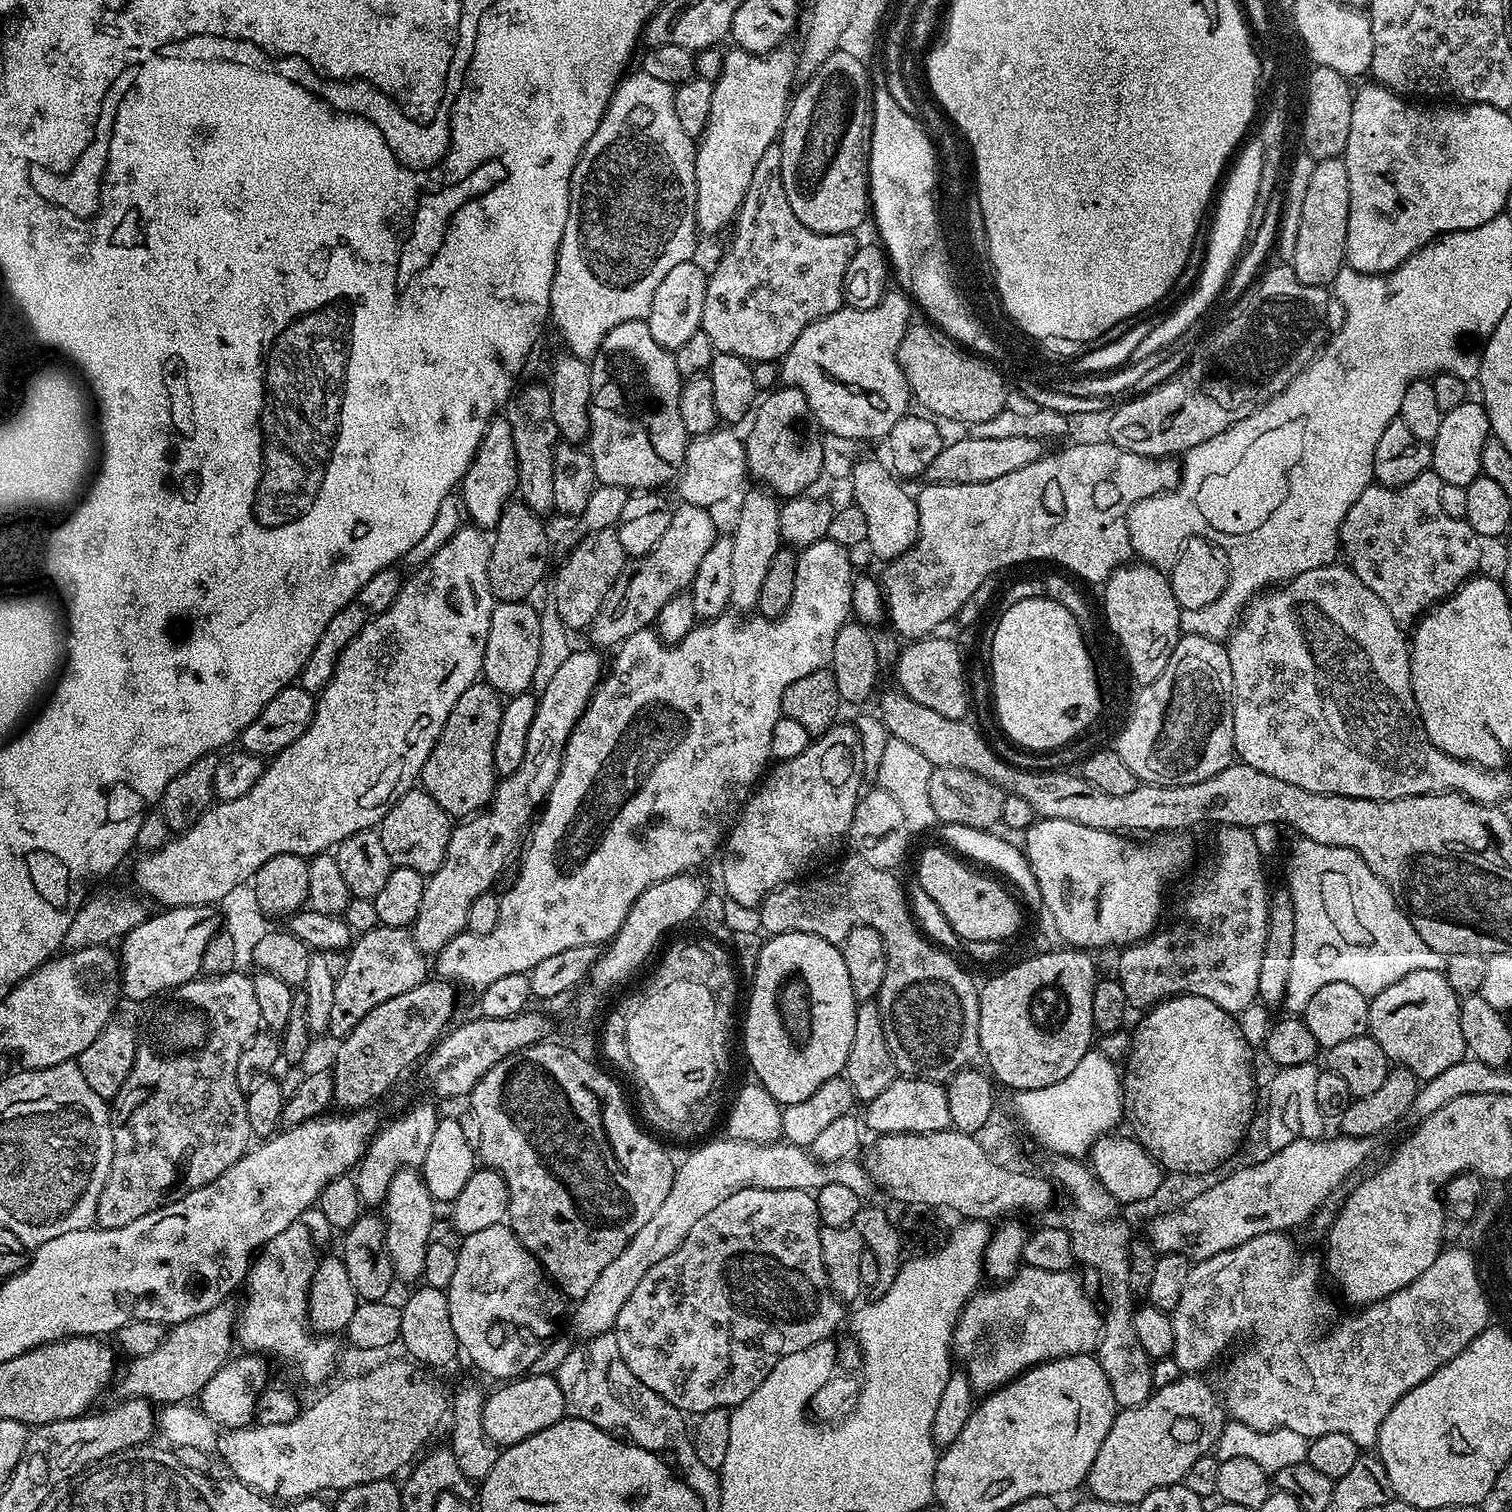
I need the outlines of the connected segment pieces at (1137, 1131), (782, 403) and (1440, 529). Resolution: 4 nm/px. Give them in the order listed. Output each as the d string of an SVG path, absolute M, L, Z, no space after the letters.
M1186 995L1169 996L1168 999L1153 1004L1141 1016L1144 1017L1141 1018L1136 1032L1131 1033L1132 1047L1128 1050L1126 1063L1122 1068L1124 1115L1126 1124L1132 1127L1130 1129L1131 1135L1139 1140L1140 1145L1156 1159L1156 1163L1160 1165L1161 1169L1167 1170L1169 1173L1214 1170L1220 1164L1235 1156L1240 1150L1240 1145L1244 1143L1244 1136L1248 1132L1248 1126L1257 1111L1255 1108L1258 1106L1255 1082L1252 1077L1254 1052L1253 1049L1248 1049L1248 1040L1244 1037L1239 1022L1236 1021L1239 1019L1233 1013L1222 1010L1222 1006L1210 1002L1210 998Z
M780 386L765 396L751 417L752 429L743 437L747 475L780 498L807 493L824 470L821 429L812 419L806 398L796 388Z
M1431 470L1418 474L1414 482L1406 482L1406 486L1397 488L1373 482L1358 494L1358 502L1350 506L1346 518L1340 523L1340 548L1343 555L1344 552L1348 555L1347 567L1362 578L1378 598L1382 598L1382 606L1390 610L1390 618L1401 626L1415 625L1428 609L1455 594L1466 581L1477 575L1479 569L1476 567L1480 564L1482 538L1464 519L1449 518L1442 511L1443 485L1438 474Z

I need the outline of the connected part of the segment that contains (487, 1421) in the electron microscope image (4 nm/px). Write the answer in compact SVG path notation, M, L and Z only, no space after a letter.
M525 1374L501 1384L504 1385L497 1392L489 1391L485 1395L482 1410L482 1422L486 1426L486 1434L490 1434L496 1445L517 1444L530 1438L530 1434L538 1434L538 1430L546 1430L565 1419L562 1386L558 1386L555 1375Z

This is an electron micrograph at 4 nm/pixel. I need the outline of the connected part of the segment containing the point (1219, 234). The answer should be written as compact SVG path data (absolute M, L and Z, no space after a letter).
M1259 134L1253 135L1252 141L1250 140L1235 153L1234 159L1219 185L1218 195L1214 200L1214 211L1211 213L1211 216L1213 215L1212 233L1208 236L1208 253L1204 256L1204 269L1200 272L1200 281L1197 282L1196 289L1161 324L1160 321L1153 323L1152 327L1133 343L1131 363L1139 363L1148 354L1162 350L1163 347L1172 348L1175 345L1175 340L1215 302L1216 295L1225 291L1228 277L1232 275L1232 269L1249 239L1250 213L1254 210L1258 186L1262 180L1262 168L1264 160L1267 158L1266 147Z

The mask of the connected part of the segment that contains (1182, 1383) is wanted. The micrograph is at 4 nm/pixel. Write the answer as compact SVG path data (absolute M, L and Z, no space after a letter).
M1184 1374L1180 1379L1170 1382L1170 1386L1162 1386L1155 1389L1152 1395L1149 1396L1146 1402L1142 1402L1133 1408L1122 1408L1117 1411L1114 1422L1110 1426L1110 1434L1106 1434L1106 1442L1102 1442L1102 1450L1098 1450L1098 1458L1094 1458L1094 1466L1090 1466L1088 1471L1088 1478L1086 1481L1086 1488L1089 1488L1089 1493L1102 1494L1102 1498L1111 1504L1126 1504L1135 1506L1140 1501L1146 1498L1146 1494L1150 1494L1159 1488L1165 1488L1171 1484L1181 1483L1186 1474L1186 1470L1190 1470L1190 1466L1194 1466L1194 1462L1198 1462L1198 1458L1209 1455L1216 1447L1216 1440L1222 1434L1226 1423L1226 1409L1222 1403L1221 1397L1212 1393L1210 1385L1204 1381L1205 1377L1200 1374Z

